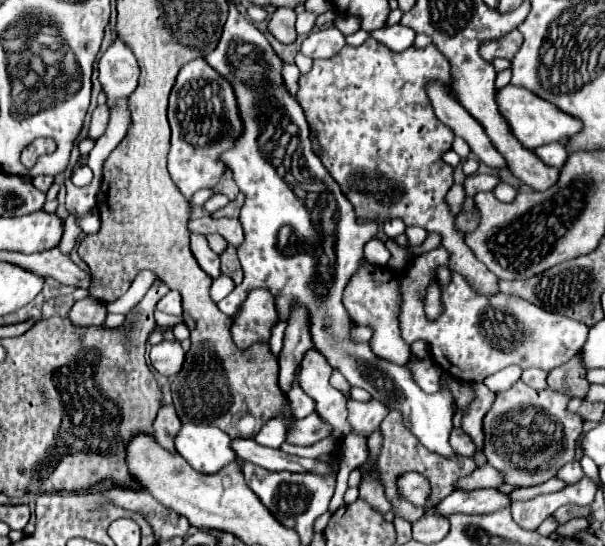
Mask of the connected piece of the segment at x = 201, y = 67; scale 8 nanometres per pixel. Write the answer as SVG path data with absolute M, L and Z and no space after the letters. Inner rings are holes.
M194 59L180 69L170 93L168 121L172 129L172 149L168 155L168 171L180 193L190 199L198 189L214 187L224 173L218 155L234 145L242 123L234 105L234 91L222 75L214 73L204 59Z

